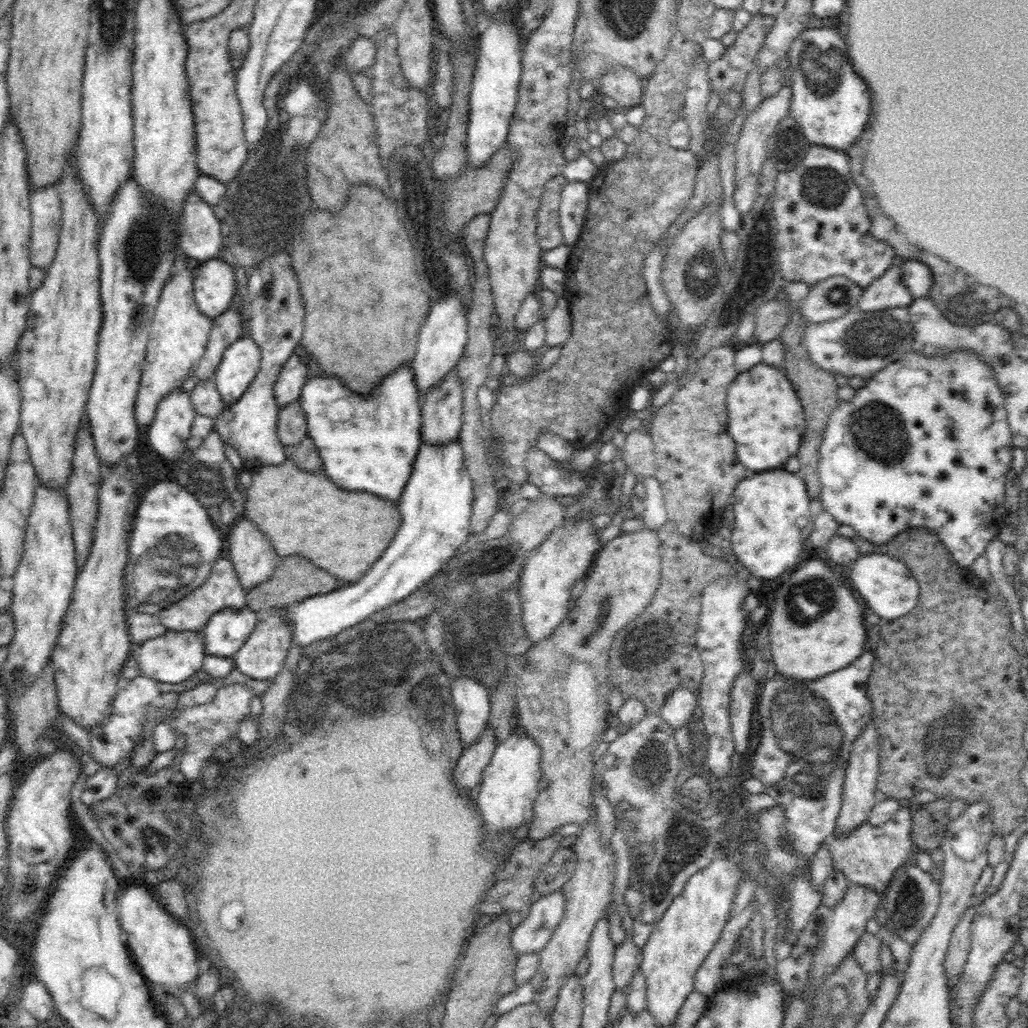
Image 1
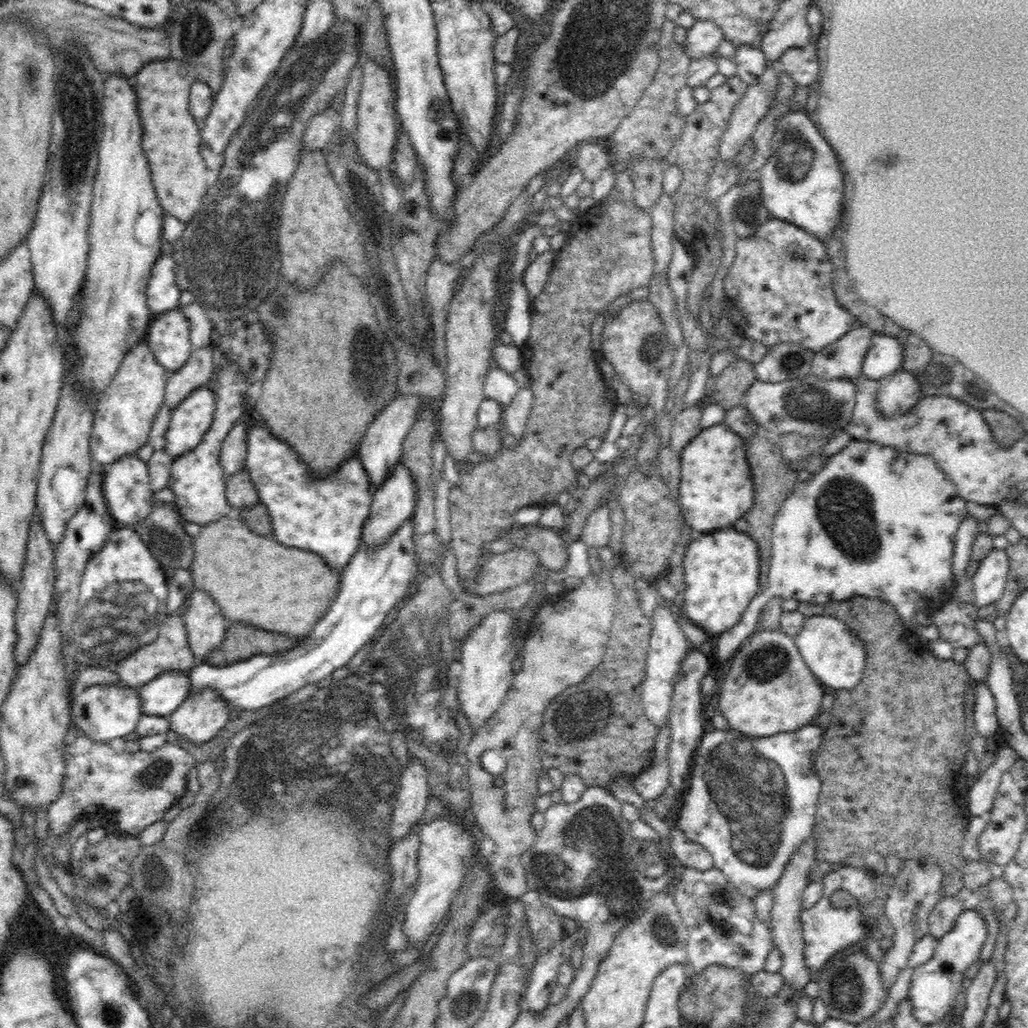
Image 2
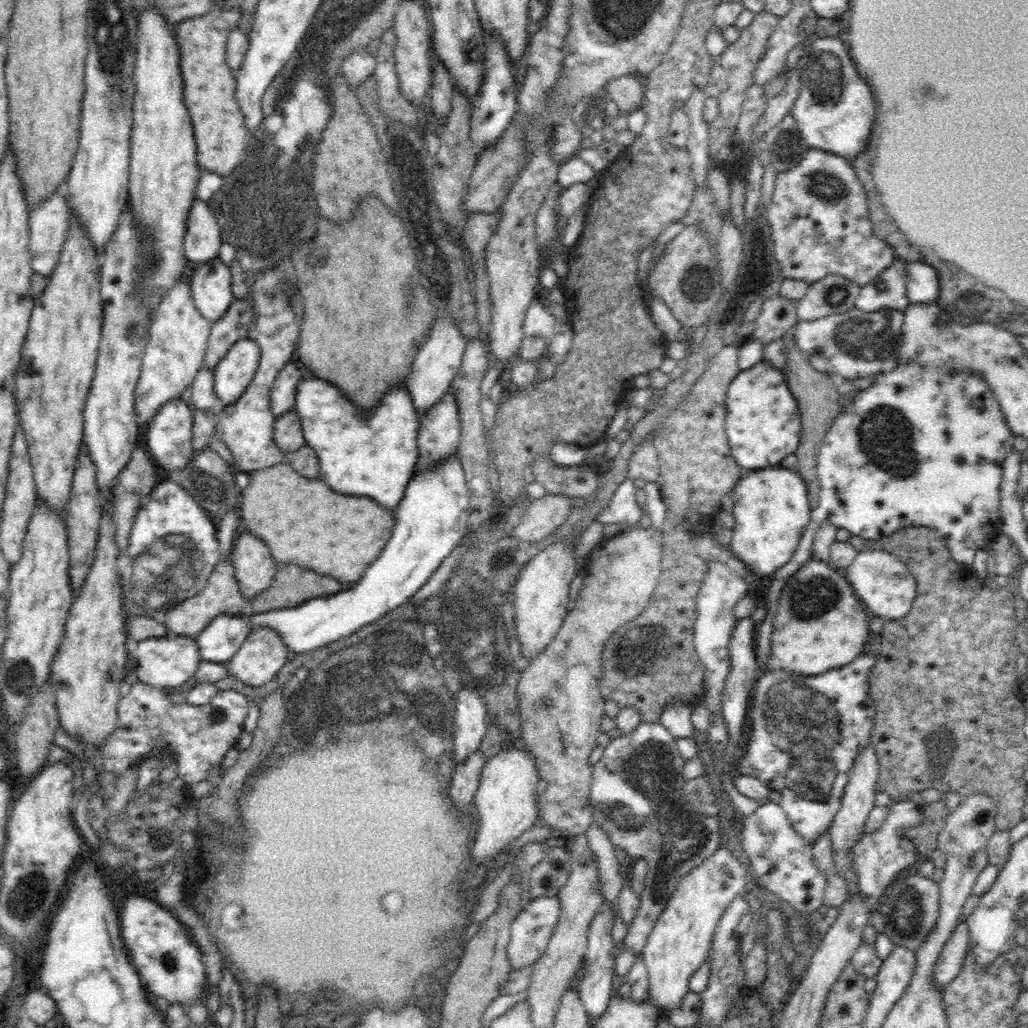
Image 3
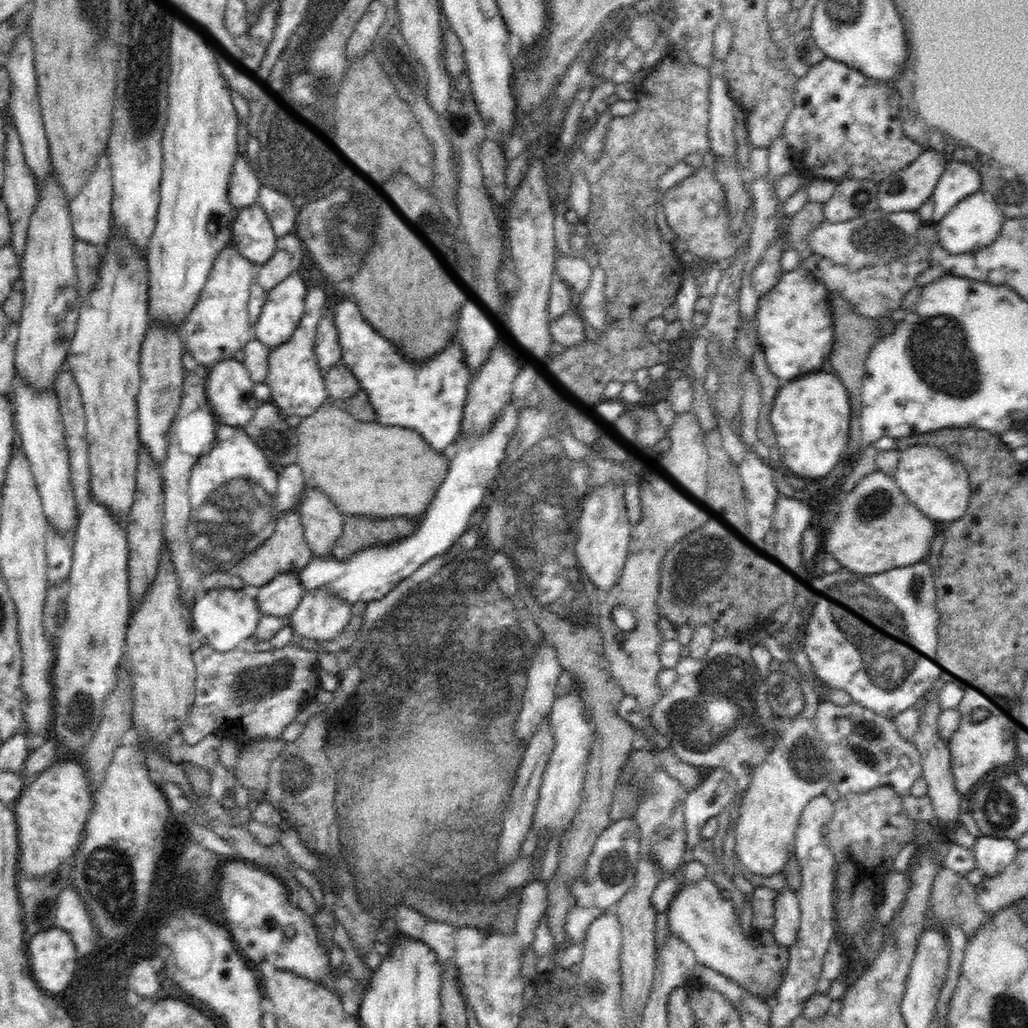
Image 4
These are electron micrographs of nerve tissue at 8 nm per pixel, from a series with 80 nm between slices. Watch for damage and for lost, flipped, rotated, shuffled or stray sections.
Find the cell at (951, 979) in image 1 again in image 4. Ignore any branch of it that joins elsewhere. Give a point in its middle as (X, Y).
(1015, 882)

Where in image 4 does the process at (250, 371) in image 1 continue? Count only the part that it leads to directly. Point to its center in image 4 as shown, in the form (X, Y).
(284, 307)

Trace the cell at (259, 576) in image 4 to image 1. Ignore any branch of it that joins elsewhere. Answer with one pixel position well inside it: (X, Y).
(223, 591)

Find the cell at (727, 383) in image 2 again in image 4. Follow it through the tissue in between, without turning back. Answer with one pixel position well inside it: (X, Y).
(799, 227)

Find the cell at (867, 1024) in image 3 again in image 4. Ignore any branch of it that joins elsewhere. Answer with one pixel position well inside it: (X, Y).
(993, 855)

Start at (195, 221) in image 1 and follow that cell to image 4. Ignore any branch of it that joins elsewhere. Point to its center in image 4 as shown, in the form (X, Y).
(244, 186)

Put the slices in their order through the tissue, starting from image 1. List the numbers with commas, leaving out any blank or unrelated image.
1, 3, 2, 4

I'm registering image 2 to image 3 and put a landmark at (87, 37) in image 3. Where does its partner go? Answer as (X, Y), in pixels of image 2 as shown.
(54, 81)

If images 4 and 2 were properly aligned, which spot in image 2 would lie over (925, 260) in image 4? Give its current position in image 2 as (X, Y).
(847, 429)

